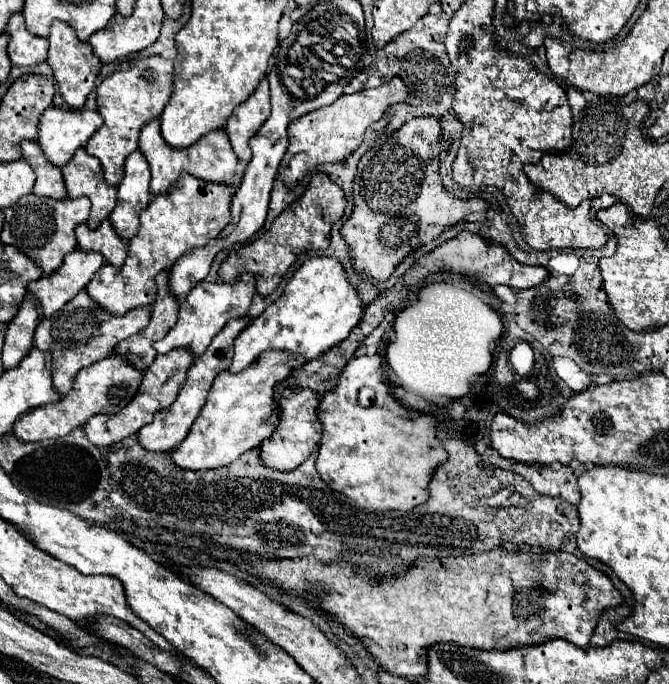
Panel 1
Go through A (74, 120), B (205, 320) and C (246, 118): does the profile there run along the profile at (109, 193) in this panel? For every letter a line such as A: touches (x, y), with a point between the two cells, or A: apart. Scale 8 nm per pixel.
A: touches (73, 156)
B: apart
C: apart

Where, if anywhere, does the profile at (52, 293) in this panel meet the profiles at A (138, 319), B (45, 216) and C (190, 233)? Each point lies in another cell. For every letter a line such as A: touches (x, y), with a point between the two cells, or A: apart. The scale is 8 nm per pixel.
A: touches (64, 303)
B: touches (61, 262)
C: touches (93, 275)

